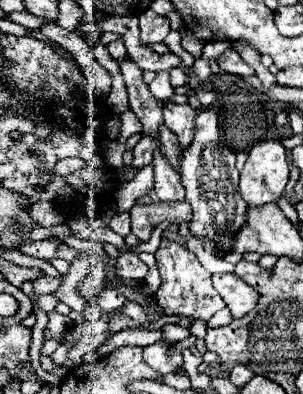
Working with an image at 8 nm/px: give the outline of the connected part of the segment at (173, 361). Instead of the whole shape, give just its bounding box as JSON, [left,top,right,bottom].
[143,336,195,374]

